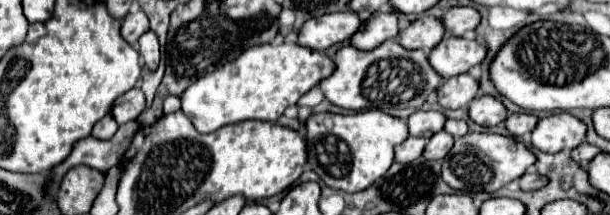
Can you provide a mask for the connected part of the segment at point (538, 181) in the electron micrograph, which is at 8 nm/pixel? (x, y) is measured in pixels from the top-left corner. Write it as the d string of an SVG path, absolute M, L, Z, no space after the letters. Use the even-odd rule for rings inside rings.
M526 171L518 181L520 181L522 191L536 191L548 183L548 179L544 175L540 175L538 171Z

